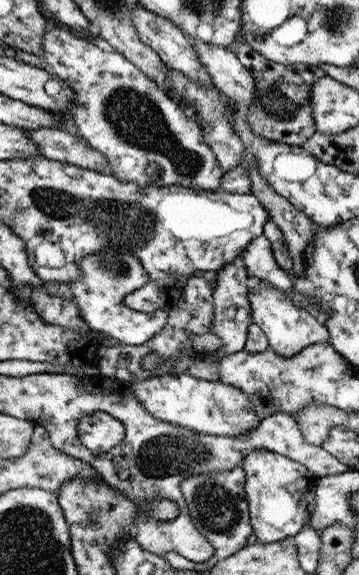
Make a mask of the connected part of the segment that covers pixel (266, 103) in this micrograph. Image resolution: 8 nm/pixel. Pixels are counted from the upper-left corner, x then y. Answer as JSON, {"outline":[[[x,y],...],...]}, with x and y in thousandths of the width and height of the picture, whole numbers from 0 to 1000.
{"outline":[[[674,71],[649,85],[708,132],[713,169],[685,198],[688,214],[719,240],[813,254],[841,254],[883,228],[864,184],[864,158],[872,148],[908,130],[883,113],[794,111],[755,106],[727,90],[710,89],[696,77]]]}

